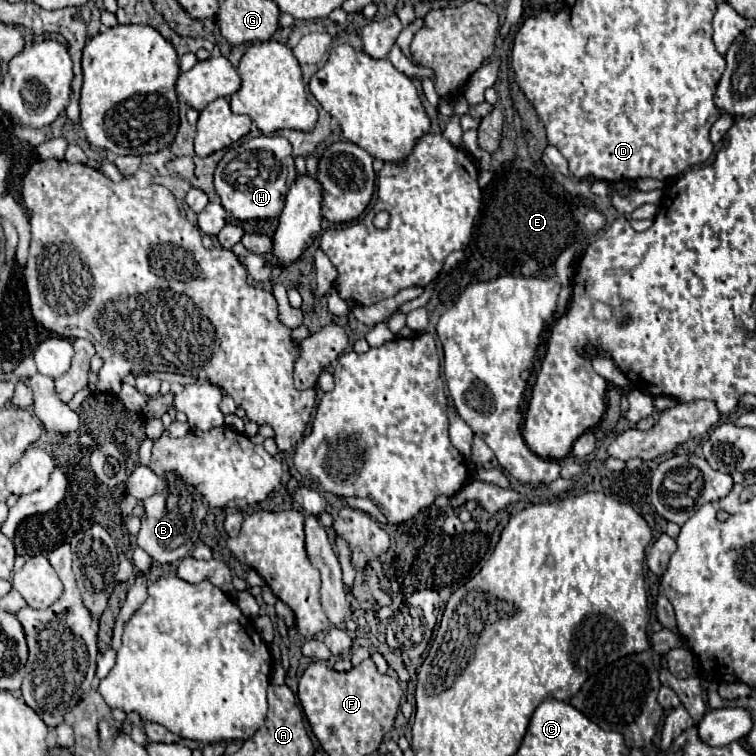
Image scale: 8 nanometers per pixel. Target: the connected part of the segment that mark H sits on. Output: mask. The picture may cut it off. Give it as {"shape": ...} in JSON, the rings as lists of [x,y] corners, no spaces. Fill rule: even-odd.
{"shape":[[[259,136],[229,148],[215,168],[215,192],[223,208],[237,220],[279,218],[289,184],[297,178],[291,144],[283,136]]]}

